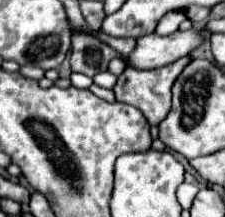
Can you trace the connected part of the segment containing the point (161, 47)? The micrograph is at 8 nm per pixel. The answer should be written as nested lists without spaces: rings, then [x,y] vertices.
[[[198,30],[174,32],[170,36],[148,34],[136,40],[136,48],[126,56],[126,64],[134,68],[160,68],[162,64],[170,64],[186,54],[190,54],[202,42]]]

